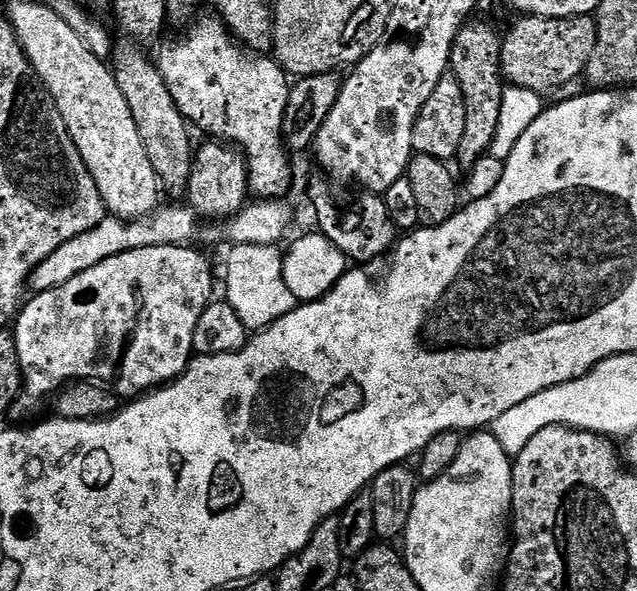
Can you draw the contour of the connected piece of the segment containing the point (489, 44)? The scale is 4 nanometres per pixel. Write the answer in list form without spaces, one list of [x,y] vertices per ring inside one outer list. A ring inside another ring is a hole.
[[[468,20],[461,26],[453,39],[451,48],[450,72],[461,83],[463,102],[465,103],[465,131],[461,135],[461,147],[457,161],[469,171],[482,157],[488,156],[494,135],[497,134],[497,123],[500,122],[501,103],[505,88],[505,78],[501,67],[503,37],[487,21]]]

